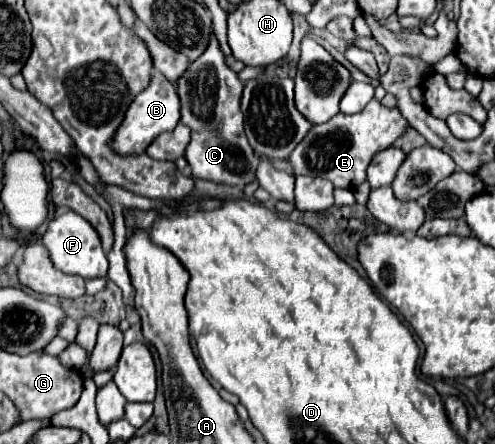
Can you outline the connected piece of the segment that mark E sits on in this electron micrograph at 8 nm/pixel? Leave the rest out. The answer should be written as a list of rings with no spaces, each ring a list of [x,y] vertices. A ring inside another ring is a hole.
[[[372,99],[360,113],[338,113],[330,121],[314,125],[286,161],[290,163],[294,175],[322,177],[332,181],[334,187],[356,189],[362,181],[366,181],[366,167],[370,165],[370,159],[378,151],[390,147],[406,131],[406,127],[408,123],[402,119],[402,115],[398,115],[396,107],[386,109]]]

